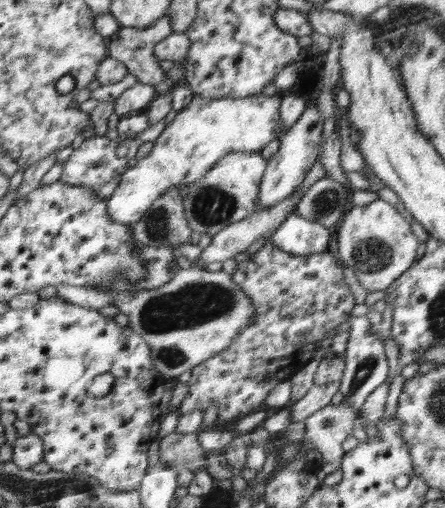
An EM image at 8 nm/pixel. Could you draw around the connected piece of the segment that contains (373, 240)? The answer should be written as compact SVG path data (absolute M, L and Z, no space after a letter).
M375 200L367 206L351 206L338 229L338 253L343 266L352 268L360 284L370 292L382 290L398 280L415 264L419 240L411 232L409 222L385 200Z

